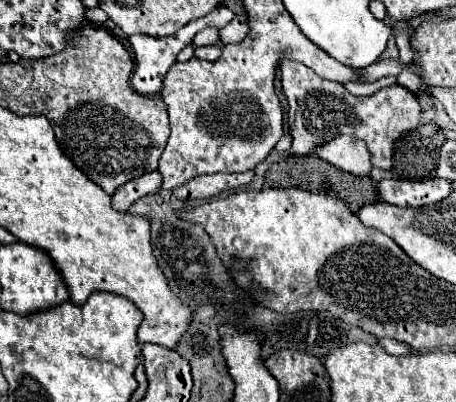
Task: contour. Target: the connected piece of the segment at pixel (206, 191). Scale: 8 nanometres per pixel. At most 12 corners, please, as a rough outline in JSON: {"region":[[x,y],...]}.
{"region":[[255,171],[197,175],[177,187],[181,201],[209,199],[249,185]]}

